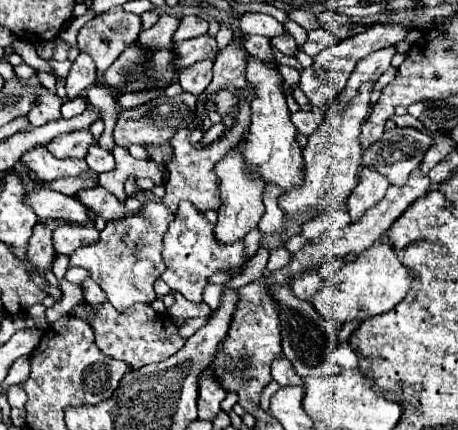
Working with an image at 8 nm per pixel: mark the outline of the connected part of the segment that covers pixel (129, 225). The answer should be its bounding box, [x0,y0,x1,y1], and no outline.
[70,200,172,312]

